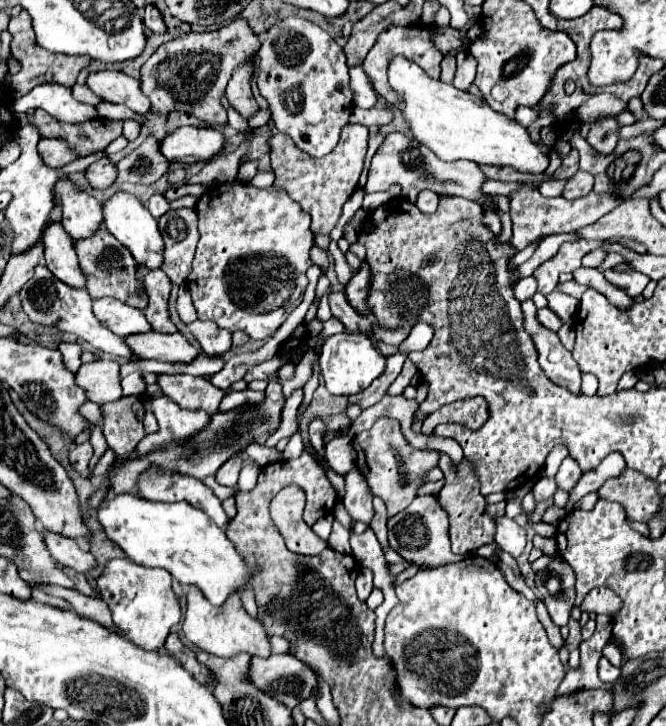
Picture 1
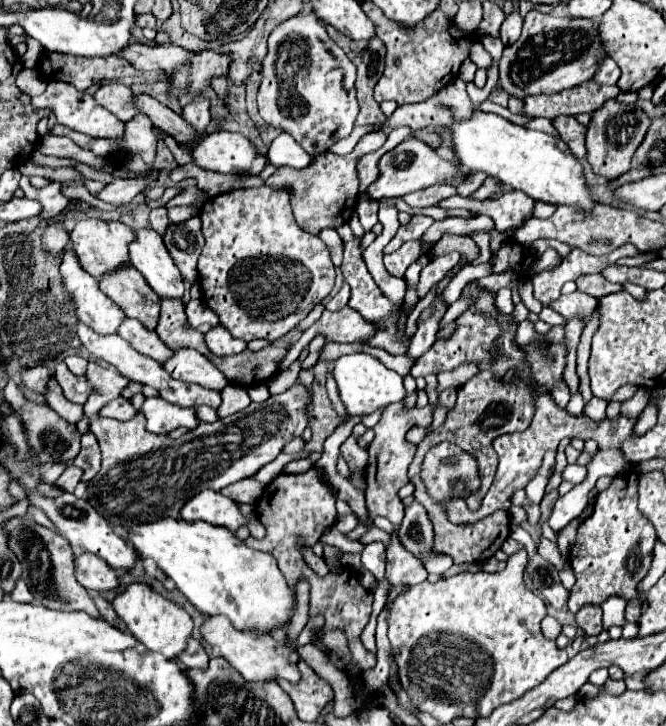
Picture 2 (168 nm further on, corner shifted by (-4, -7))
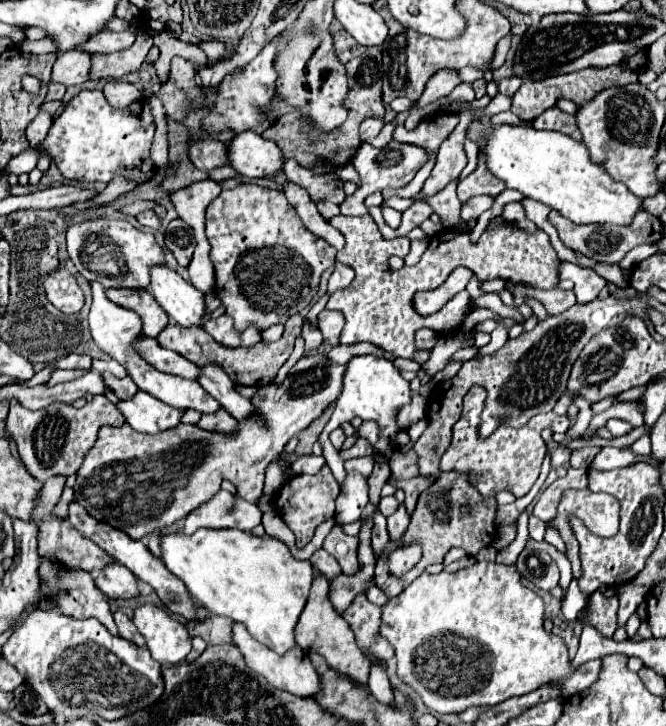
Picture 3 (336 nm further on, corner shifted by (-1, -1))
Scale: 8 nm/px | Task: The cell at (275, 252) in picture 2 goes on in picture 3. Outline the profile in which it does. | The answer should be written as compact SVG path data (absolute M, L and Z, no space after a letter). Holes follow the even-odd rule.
M238 184L232 190L222 190L222 194L208 204L206 236L212 244L210 260L216 270L214 292L222 300L226 314L234 318L236 330L244 330L248 324L266 330L272 324L284 324L292 314L300 314L316 296L322 272L336 262L336 248L304 228L294 206L282 192L256 184Z

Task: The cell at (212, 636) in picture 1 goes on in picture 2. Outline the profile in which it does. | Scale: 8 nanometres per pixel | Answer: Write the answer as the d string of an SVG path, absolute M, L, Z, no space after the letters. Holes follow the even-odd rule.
M203 616L205 622L201 626L201 636L203 640L219 652L245 680L267 680L267 678L285 678L289 682L299 680L299 670L297 670L297 660L299 656L291 652L289 648L281 646L275 642L269 634L259 634L251 630L237 630L225 616Z

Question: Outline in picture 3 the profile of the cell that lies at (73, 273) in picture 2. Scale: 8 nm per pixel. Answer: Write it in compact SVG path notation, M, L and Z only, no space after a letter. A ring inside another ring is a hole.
M100 282L90 286L94 296L88 316L92 338L104 352L126 366L126 352L138 352L134 348L134 342L144 336L142 318L134 310L126 310L122 306L116 306L114 302L108 302Z

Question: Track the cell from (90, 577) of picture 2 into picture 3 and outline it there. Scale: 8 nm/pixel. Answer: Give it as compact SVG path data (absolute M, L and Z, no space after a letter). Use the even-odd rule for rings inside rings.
M110 564L104 570L96 574L96 586L108 596L108 598L136 598L140 596L138 590L138 578L128 572L122 564Z

